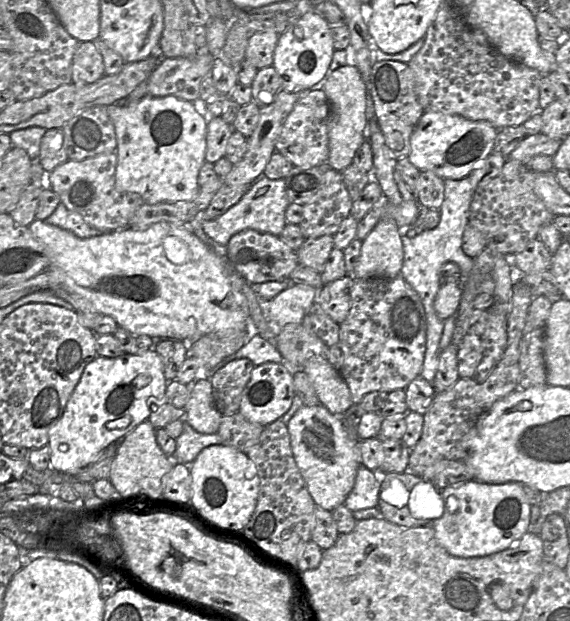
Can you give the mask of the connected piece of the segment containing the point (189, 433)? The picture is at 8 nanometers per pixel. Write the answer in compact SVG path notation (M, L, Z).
M183 421L183 430L176 440L176 450L173 461L190 465L198 454L210 445L222 444L217 433L202 434L194 430L186 421Z

